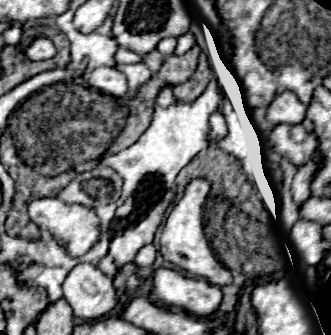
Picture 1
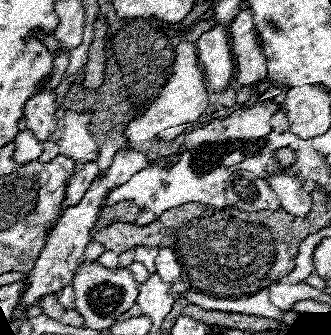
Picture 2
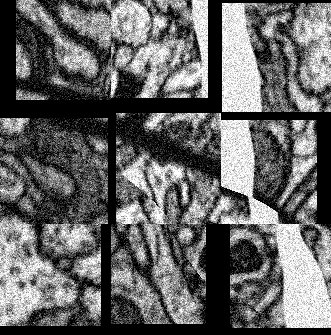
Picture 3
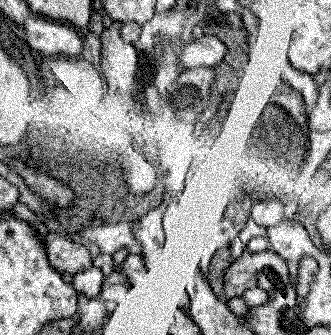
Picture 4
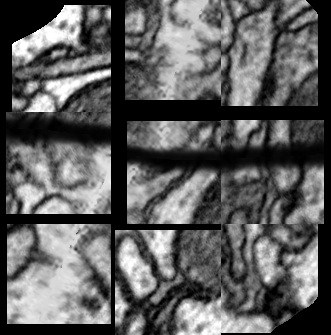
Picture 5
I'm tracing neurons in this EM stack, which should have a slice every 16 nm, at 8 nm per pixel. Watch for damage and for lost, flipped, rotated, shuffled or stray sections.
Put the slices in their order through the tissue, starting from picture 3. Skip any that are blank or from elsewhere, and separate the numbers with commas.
3, 4, 2, 5, 1

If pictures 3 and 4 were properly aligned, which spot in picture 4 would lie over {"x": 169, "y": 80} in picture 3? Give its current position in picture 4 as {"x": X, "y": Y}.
{"x": 188, "y": 54}

